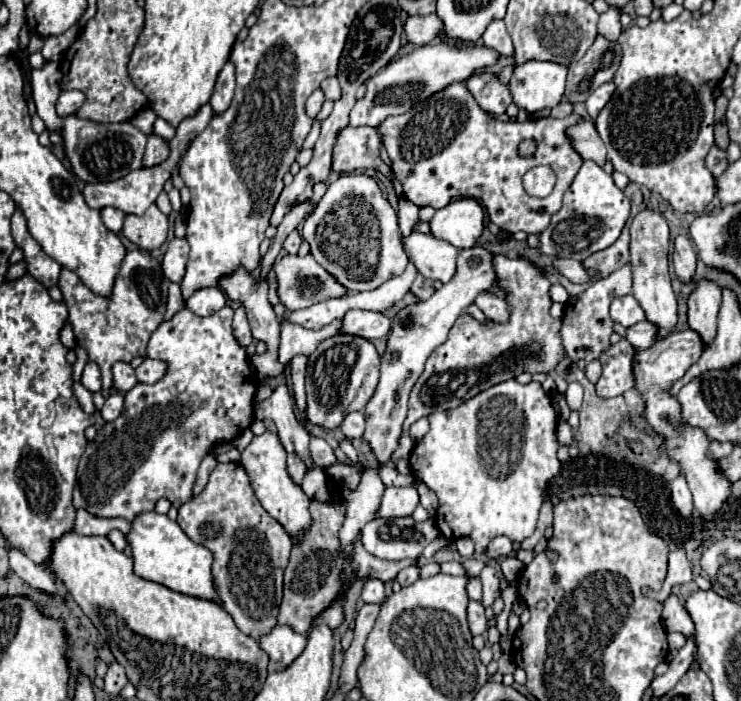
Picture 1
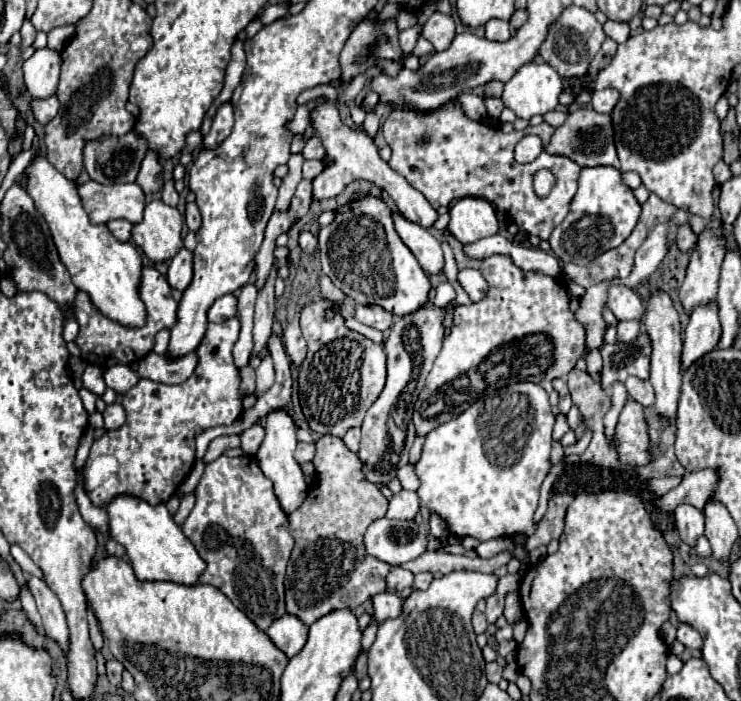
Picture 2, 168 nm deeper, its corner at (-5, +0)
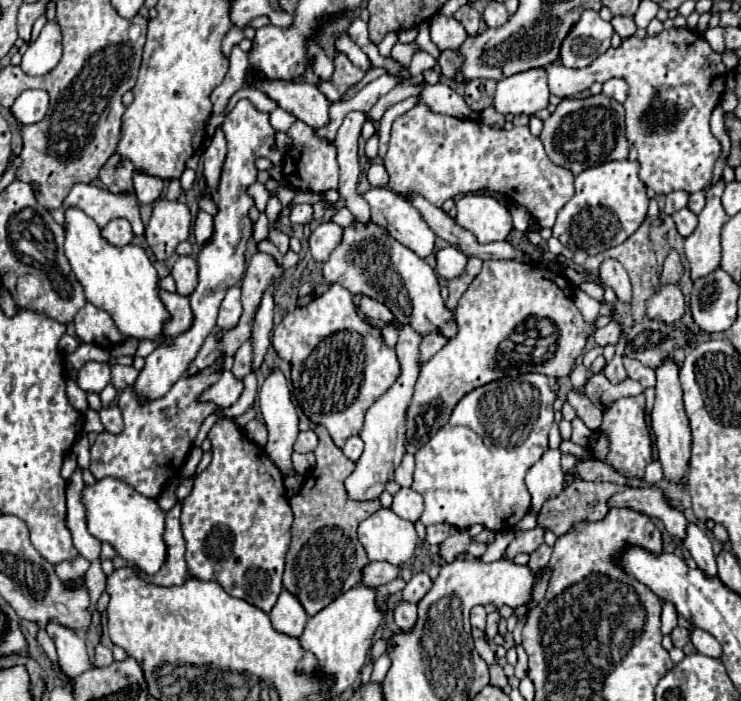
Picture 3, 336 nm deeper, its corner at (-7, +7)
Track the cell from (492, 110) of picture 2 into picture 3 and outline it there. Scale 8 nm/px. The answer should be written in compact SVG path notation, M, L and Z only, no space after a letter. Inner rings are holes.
M489 106L487 110L481 112L481 120L483 120L487 126L491 126L491 128L503 128L503 124L505 124L505 116L499 114L499 112L495 112L493 106Z

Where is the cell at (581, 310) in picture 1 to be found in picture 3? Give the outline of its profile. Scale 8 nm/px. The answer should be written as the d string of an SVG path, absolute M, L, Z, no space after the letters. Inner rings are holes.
M683 190L669 192L669 194L667 194L667 200L665 200L663 212L665 212L665 214L673 214L675 210L681 210L683 206L687 206L687 200L689 200L689 194L685 194Z

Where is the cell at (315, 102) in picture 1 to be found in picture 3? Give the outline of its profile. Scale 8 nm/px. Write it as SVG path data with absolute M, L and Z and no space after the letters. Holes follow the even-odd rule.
M275 108L271 114L269 114L269 124L275 128L275 130L287 130L291 124L295 122L295 116L291 116L289 112L285 112L283 108Z

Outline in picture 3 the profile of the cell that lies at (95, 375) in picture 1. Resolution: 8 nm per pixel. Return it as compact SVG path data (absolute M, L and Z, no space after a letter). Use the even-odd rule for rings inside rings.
M87 362L77 374L77 386L89 392L101 392L109 384L109 364Z

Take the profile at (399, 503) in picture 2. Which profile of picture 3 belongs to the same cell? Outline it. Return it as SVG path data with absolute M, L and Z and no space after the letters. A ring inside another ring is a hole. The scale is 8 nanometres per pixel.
M401 488L395 498L393 498L393 506L391 510L399 516L399 518L405 518L409 522L417 522L421 512L423 512L423 498L421 494L417 494L415 490L411 488Z

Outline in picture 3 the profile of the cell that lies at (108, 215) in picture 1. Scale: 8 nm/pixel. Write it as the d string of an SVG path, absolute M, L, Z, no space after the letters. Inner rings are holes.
M117 218L117 220L111 220L103 230L101 230L101 236L111 244L111 246L127 246L131 244L133 240L133 232L131 232L131 224L125 220L125 218Z

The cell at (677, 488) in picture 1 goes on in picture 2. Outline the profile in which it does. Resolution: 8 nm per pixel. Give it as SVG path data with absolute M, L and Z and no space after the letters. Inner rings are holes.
M683 503L675 509L675 521L677 521L677 531L681 533L683 541L693 547L695 539L703 535L703 513L695 509L693 505Z

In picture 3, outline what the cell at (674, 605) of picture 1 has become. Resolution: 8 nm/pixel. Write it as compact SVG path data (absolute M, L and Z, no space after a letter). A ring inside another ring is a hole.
M693 628L691 642L697 648L697 652L701 652L701 654L705 654L709 658L721 658L721 644L711 634L707 634L705 630Z

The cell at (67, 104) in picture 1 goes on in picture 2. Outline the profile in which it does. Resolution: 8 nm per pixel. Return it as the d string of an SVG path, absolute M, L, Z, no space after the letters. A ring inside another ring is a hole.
M55 95L49 97L49 99L33 99L31 101L31 107L33 107L35 119L39 123L43 123L43 125L47 125L55 117L55 113L59 113L59 109L61 109L59 99Z

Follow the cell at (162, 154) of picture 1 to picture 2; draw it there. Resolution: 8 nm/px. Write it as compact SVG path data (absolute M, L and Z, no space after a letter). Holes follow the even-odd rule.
M147 151L145 159L141 163L141 171L137 175L137 183L141 185L141 189L147 195L161 189L161 185L163 185L163 165L161 165L159 155L155 151Z

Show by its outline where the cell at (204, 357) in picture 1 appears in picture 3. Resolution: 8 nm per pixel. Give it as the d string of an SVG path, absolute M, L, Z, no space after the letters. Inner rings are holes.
M221 360L195 376L181 376L163 398L153 402L141 404L133 394L133 388L125 388L119 398L119 408L125 416L125 430L117 436L109 432L101 432L97 436L97 442L91 446L89 468L93 476L97 480L105 476L119 478L121 482L133 486L139 494L145 494L147 498L157 498L161 490L181 472L201 422L217 408L211 402L201 404L197 398L207 386L219 380L219 364Z

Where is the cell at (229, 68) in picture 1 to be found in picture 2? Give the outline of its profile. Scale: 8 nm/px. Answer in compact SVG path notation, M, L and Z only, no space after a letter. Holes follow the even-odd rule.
M227 101L227 103L219 105L217 115L213 119L213 125L211 125L211 131L205 135L203 145L209 149L217 147L229 135L229 127L233 127L233 105Z

